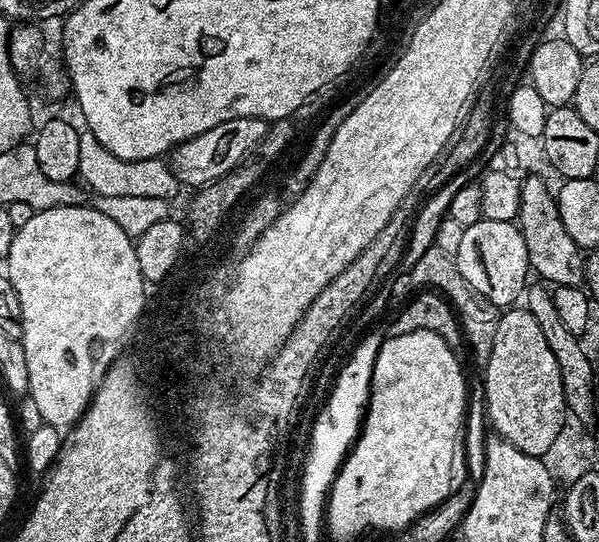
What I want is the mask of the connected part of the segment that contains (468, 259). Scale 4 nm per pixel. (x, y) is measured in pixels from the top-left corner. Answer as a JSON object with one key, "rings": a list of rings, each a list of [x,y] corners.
{"rings":[[[483,218],[475,222],[475,226],[467,226],[455,259],[459,274],[463,274],[470,286],[497,309],[508,309],[522,299],[531,269],[525,239],[514,221],[495,222]]]}

